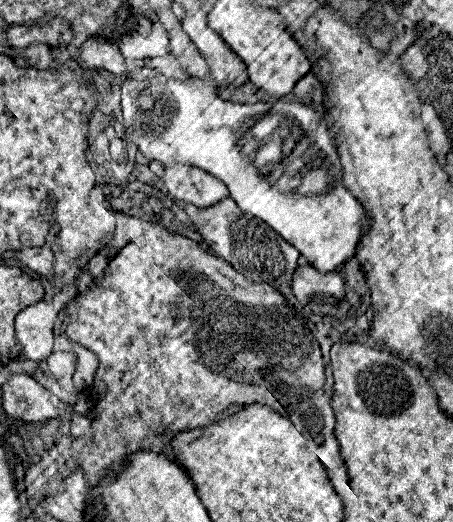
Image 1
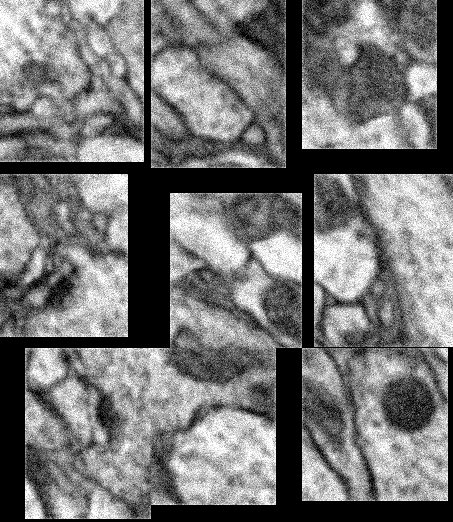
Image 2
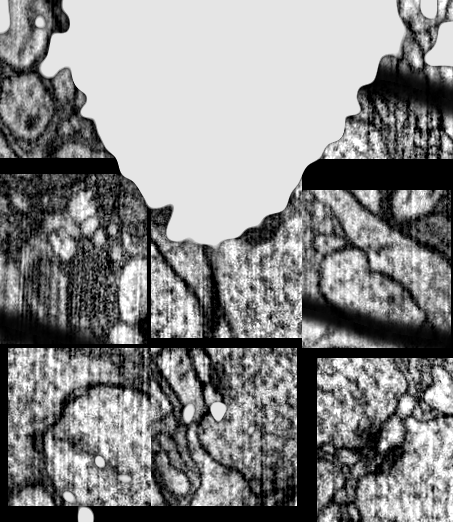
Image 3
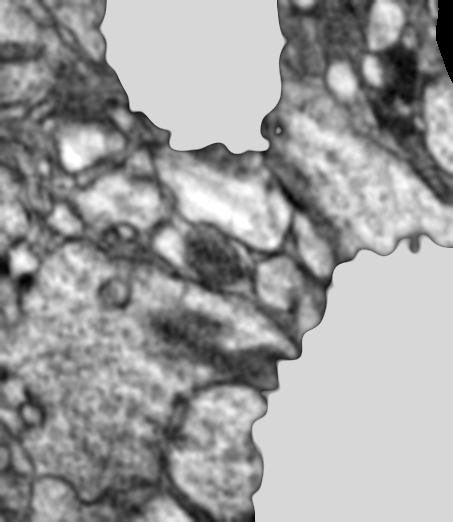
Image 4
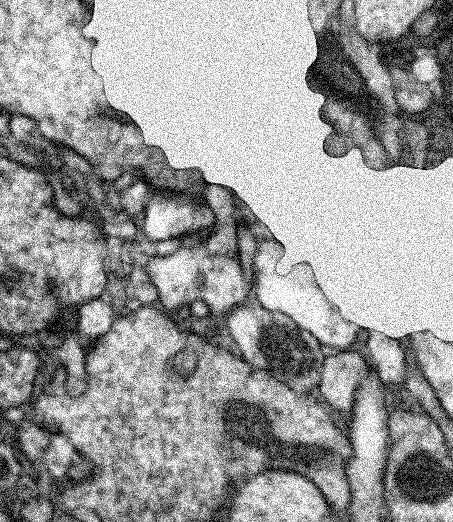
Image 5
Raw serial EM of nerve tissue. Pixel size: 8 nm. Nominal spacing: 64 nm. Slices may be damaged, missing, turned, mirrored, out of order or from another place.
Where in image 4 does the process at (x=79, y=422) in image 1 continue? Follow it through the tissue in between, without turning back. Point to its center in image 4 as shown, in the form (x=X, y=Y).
(x=32, y=416)

